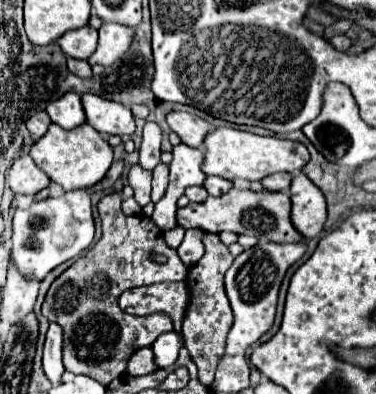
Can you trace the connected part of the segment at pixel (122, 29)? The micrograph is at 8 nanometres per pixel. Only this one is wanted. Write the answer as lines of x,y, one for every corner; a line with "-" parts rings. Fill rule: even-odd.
102,24
98,32
100,32
98,48
88,58
92,66
94,64
112,66
130,50
130,44
134,40
134,28
124,26
124,24

